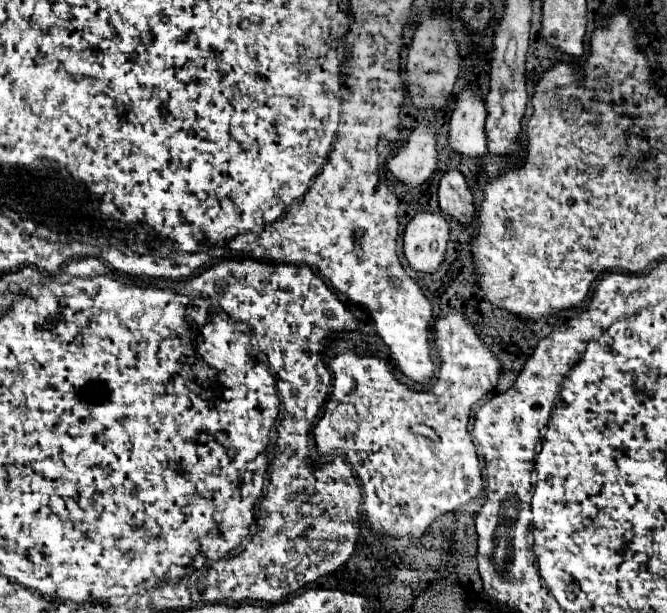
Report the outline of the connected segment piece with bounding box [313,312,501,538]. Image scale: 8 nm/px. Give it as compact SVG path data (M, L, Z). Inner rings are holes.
M451 312L443 318L439 318L435 322L435 346L439 348L439 356L441 356L441 370L439 370L439 376L435 380L433 386L429 386L429 392L417 392L413 388L407 388L403 386L391 372L387 360L381 360L381 358L361 358L361 356L349 356L349 354L341 354L337 358L333 358L329 362L329 368L333 370L333 386L329 390L329 400L325 404L325 412L323 412L323 418L317 422L317 426L313 428L313 436L315 436L315 442L317 442L317 448L321 454L331 454L331 456L345 456L349 460L349 464L353 466L353 470L357 472L357 478L361 482L361 492L363 492L363 516L365 516L365 524L367 528L373 532L373 534L387 534L387 536L423 536L425 530L429 528L429 524L449 512L449 510L455 510L455 508L461 508L465 506L467 502L475 500L481 490L483 490L483 480L481 480L481 468L479 468L479 460L477 460L477 454L475 454L475 444L471 442L471 436L467 432L467 424L469 424L469 410L475 402L479 402L487 392L491 392L499 380L499 372L501 372L501 362L499 358L483 344L483 340L475 334L475 328L467 322L467 318L461 314L461 312Z

